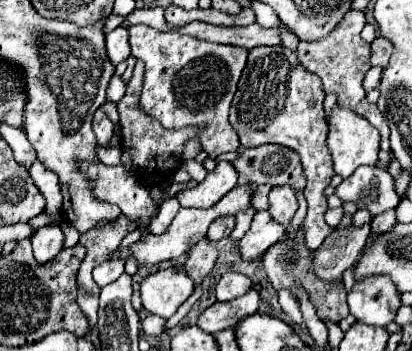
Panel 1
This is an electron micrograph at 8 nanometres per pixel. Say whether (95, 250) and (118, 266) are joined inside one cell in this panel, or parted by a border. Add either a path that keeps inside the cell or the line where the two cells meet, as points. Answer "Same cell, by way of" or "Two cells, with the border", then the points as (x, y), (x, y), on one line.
Two cells, with the border (101, 290), (94, 281), (93, 270), (110, 259)

